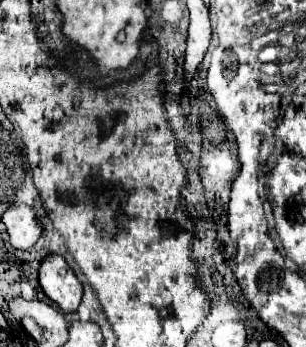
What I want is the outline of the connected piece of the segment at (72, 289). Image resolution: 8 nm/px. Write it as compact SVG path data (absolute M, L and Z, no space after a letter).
M47 255L43 259L39 269L39 285L43 293L63 311L75 311L81 303L83 287L61 255Z

